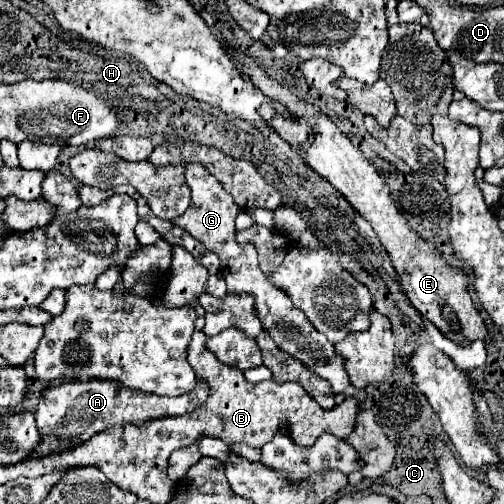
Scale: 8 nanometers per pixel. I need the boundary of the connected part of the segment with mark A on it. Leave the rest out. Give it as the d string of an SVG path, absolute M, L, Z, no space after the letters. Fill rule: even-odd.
M66 382L42 390L40 404L36 410L36 424L40 428L40 444L30 456L50 456L52 452L64 452L76 448L76 444L88 442L92 436L104 432L112 426L144 426L150 420L166 416L182 416L194 412L208 398L208 384L198 382L192 392L176 398L160 398L154 394L142 394L124 388L116 382Z

